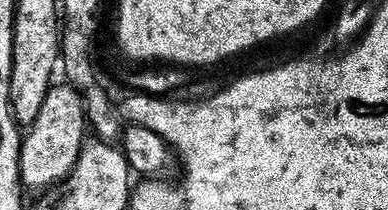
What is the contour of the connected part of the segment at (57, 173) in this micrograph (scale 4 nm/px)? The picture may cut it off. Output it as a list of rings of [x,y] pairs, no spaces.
[[[68,83],[54,85],[39,107],[39,115],[24,130],[21,138],[21,183],[26,190],[56,186],[71,173],[87,137],[85,105],[82,95]]]

